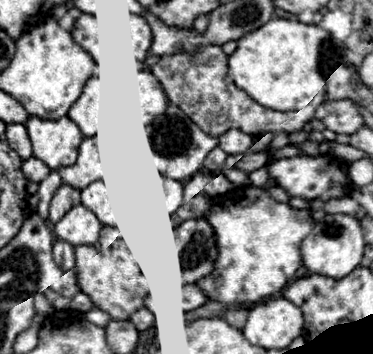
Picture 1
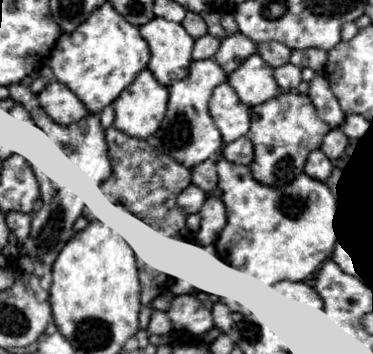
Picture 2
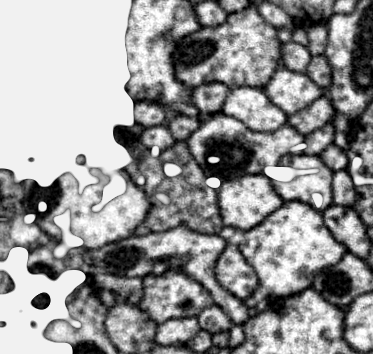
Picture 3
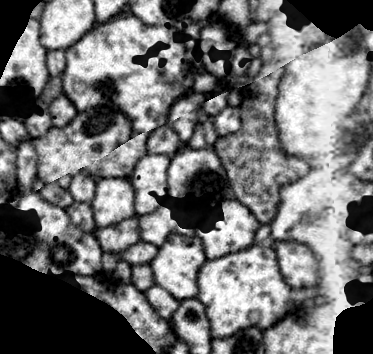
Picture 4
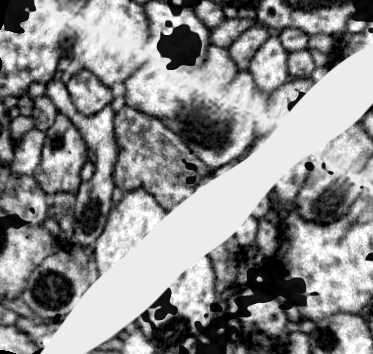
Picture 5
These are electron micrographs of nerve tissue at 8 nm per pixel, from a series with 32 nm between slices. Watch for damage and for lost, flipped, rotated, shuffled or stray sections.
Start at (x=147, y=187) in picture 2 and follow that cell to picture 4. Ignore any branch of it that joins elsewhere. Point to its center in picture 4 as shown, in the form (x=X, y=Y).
(x=258, y=166)

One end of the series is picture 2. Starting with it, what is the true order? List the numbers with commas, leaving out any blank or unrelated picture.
2, 4, 3, 5, 1

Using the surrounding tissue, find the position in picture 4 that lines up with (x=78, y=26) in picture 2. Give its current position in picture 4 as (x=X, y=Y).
(x=248, y=326)

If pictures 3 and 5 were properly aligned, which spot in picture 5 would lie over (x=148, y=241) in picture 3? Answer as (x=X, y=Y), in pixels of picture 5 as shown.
(x=109, y=187)

